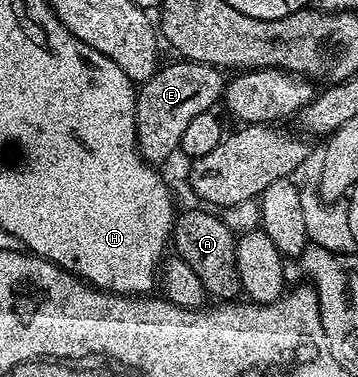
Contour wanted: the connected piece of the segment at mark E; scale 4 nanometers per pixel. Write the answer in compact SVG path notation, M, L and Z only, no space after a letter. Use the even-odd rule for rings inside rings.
M177 61L162 66L137 93L137 150L150 165L165 165L178 154L183 132L199 113L213 111L222 102L226 72L219 67L192 61Z

